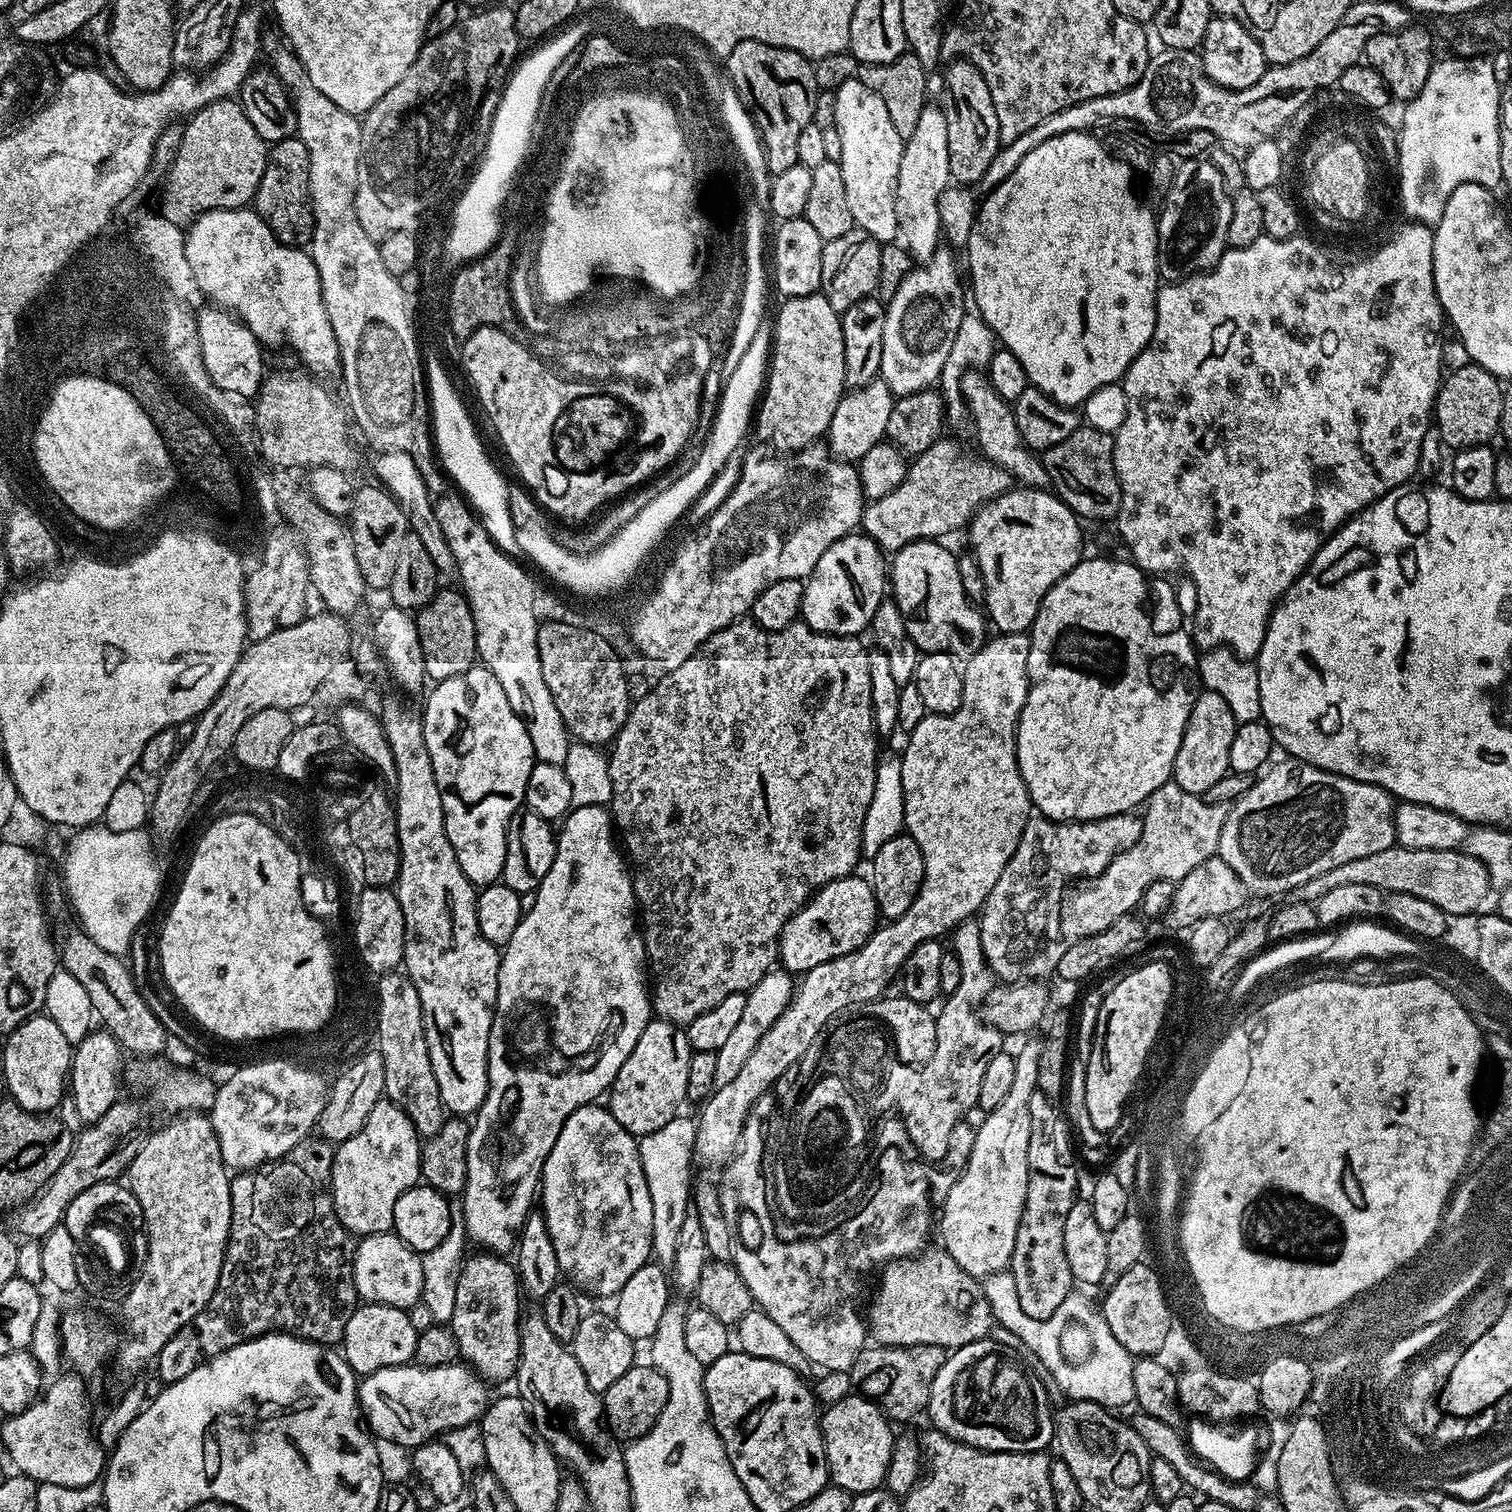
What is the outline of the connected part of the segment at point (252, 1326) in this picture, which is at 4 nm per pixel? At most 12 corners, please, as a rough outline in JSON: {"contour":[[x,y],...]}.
{"contour":[[319,1135],[231,1177],[218,1286],[165,1386],[247,1340],[343,1341],[354,1237]]}

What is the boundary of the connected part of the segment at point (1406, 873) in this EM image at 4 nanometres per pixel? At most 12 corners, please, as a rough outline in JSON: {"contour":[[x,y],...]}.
{"contour":[[1393,846],[1293,888],[1414,894],[1456,918],[1487,898],[1486,866],[1463,850]]}

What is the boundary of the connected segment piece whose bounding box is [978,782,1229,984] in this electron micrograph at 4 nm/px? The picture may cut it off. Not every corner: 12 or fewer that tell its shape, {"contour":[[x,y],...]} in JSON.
{"contour":[[1169,782],[1029,819],[978,913],[1006,984],[1217,855],[1229,805]]}

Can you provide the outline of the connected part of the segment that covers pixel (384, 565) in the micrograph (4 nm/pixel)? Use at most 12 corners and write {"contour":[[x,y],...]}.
{"contour":[[383,486],[357,487],[350,531],[369,589],[386,590],[410,529]]}

